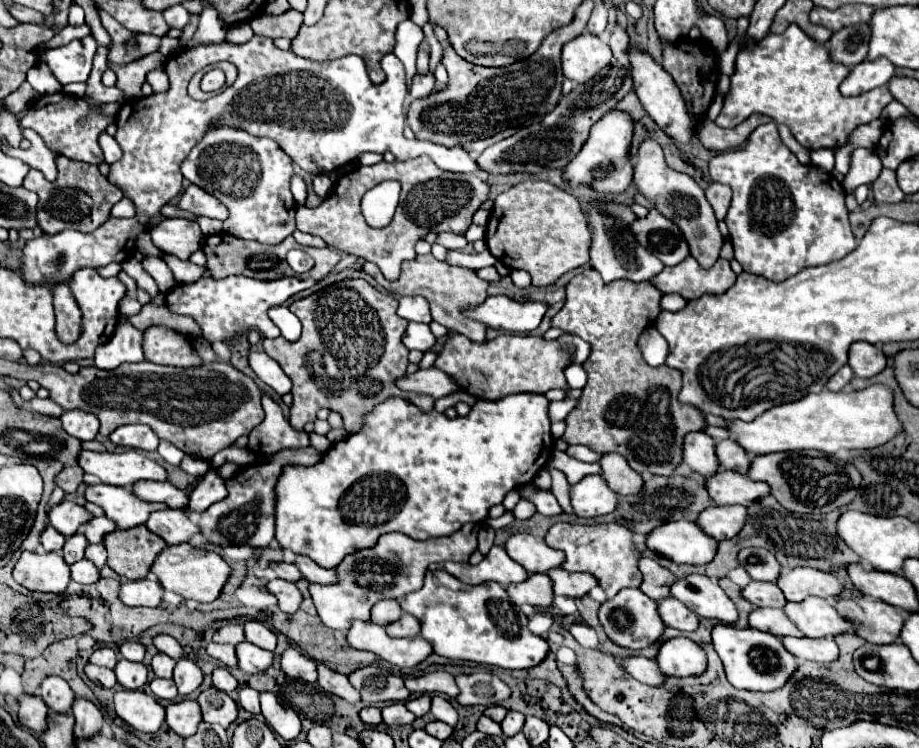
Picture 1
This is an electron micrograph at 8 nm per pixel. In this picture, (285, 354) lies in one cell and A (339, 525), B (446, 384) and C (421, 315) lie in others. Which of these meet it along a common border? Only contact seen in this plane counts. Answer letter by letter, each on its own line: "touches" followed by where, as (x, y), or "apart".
A: touches (383, 402)
B: touches (411, 390)
C: touches (398, 313)

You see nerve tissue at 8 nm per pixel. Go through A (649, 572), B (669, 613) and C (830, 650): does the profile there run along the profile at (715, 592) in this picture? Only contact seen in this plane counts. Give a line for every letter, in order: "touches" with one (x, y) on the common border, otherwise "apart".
A: touches (671, 586)
B: touches (685, 605)
C: apart

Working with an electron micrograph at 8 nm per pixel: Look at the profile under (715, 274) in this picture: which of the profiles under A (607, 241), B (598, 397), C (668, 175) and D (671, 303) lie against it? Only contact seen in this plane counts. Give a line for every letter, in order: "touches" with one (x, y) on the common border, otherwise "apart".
A: touches (658, 273)
B: touches (656, 287)
C: touches (700, 263)
D: touches (677, 293)

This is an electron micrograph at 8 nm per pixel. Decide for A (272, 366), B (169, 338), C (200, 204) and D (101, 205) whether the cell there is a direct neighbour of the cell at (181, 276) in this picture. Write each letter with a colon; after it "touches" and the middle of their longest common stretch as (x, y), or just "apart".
A: apart
B: apart
C: apart
D: apart

